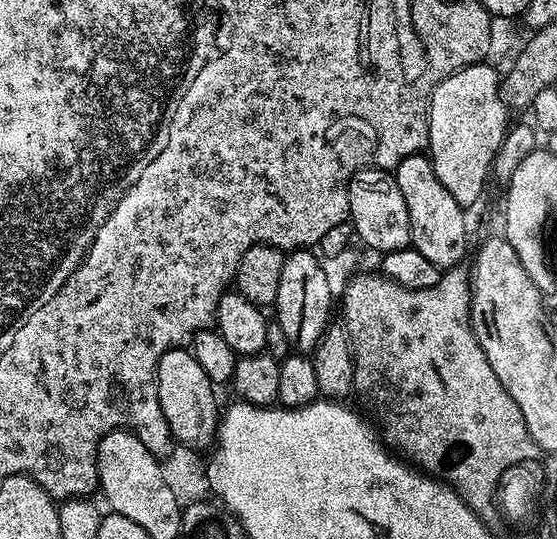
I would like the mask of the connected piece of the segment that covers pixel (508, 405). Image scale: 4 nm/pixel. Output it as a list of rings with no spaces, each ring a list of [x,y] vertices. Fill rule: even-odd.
[[[462,267],[447,269],[439,276],[436,287],[428,287],[427,289],[400,287],[400,283],[382,276],[381,272],[378,271],[358,273],[347,283],[346,290],[342,293],[342,317],[340,317],[340,321],[346,327],[346,334],[350,340],[354,356],[354,393],[360,400],[366,401],[367,407],[374,412],[375,418],[373,417],[373,420],[376,422],[381,440],[397,456],[413,463],[429,476],[445,481],[450,488],[459,493],[469,509],[478,516],[485,516],[489,489],[496,485],[496,481],[500,477],[500,462],[517,461],[520,457],[535,454],[535,447],[530,444],[530,439],[526,436],[526,429],[523,429],[522,417],[519,417],[520,407],[516,407],[512,395],[508,395],[508,391],[500,383],[500,379],[496,379],[496,371],[492,371],[492,363],[488,363],[488,359],[470,326],[469,272]]]

